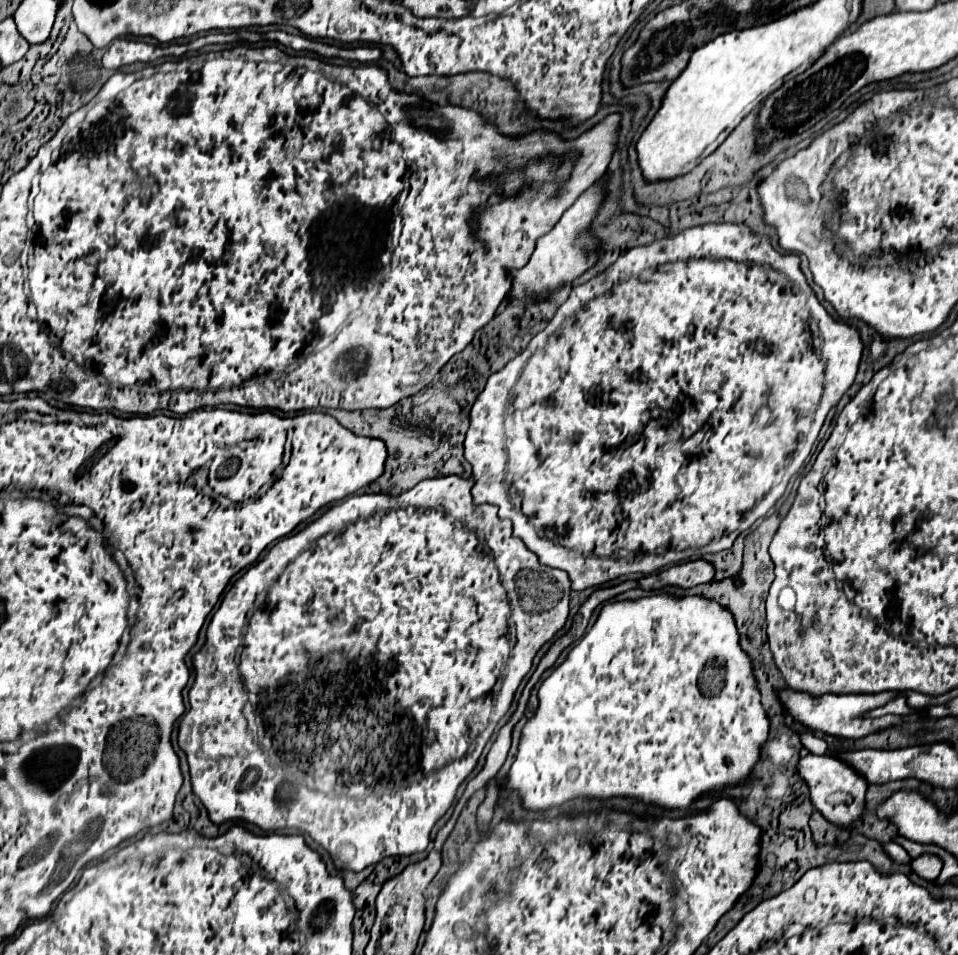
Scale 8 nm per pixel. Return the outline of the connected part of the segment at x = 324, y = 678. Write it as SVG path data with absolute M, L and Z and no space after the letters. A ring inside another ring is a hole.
M447 475L431 478L431 480L421 480L417 486L413 486L411 490L399 496L389 496L389 494L351 496L339 504L333 504L325 514L309 522L297 534L287 536L285 540L279 540L261 562L251 566L229 588L219 610L213 614L209 622L207 640L203 648L193 656L195 682L189 690L191 708L187 714L183 714L179 724L179 748L187 754L187 760L189 760L193 792L195 796L199 796L199 800L207 808L211 822L221 824L223 820L237 818L237 820L255 824L267 832L275 832L281 828L293 828L293 830L305 832L331 854L335 868L339 870L349 868L353 872L361 872L367 866L377 864L387 856L411 856L427 848L431 828L453 804L459 784L471 774L471 770L475 768L484 747L494 733L494 727L487 727L491 714L503 717L507 713L521 680L531 670L535 654L541 650L545 642L549 642L565 626L569 616L571 584L569 584L567 572L543 566L537 560L537 556L533 556L533 552L529 552L519 538L513 538L511 520L501 520L497 516L497 506L473 504L471 486L473 486L473 480L465 480L457 475ZM523 570L527 570L527 586L517 588L517 572L523 572ZM509 616L511 616L511 626L507 626ZM379 664L383 664L391 672L391 676L387 678L387 688L383 686L385 682L379 680ZM501 672L505 672L505 680L499 678ZM245 688L249 692L249 702L253 706L257 704L255 712L263 722L263 730L259 730L261 748L257 742L253 742L247 730L247 720L243 718L243 706L247 702ZM469 734L475 736L474 744L473 740L469 740Z

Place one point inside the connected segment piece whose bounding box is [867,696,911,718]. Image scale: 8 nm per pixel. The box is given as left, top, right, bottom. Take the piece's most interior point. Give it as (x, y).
(899, 706)

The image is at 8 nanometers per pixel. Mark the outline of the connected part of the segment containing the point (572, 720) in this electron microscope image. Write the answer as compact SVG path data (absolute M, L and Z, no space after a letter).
M659 594L659 596L641 598L635 602L631 602L631 600L609 602L603 606L597 622L591 626L591 630L585 636L603 636L603 644L575 646L569 652L567 660L559 668L555 668L555 672L541 684L539 708L537 708L535 716L523 728L523 736L519 742L519 752L523 756L517 754L508 773L507 788L509 788L509 792L517 790L525 809L545 812L561 807L564 799L572 800L573 796L577 796L577 798L579 796L595 796L595 798L625 796L625 798L635 798L635 800L641 800L647 804L653 802L653 804L667 806L667 808L683 808L683 806L689 806L701 792L735 786L749 778L755 762L759 760L759 748L767 740L769 720L761 706L761 694L753 676L751 660L739 648L739 634L737 634L733 616L729 612L725 612L717 602L711 602L703 596L673 598L669 594Z

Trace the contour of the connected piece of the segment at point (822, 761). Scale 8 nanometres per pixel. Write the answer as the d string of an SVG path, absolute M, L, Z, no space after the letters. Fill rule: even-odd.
M805 756L797 764L797 774L805 780L809 786L809 798L811 804L823 814L825 820L837 824L837 826L849 826L863 814L865 808L865 790L867 782L845 762L841 762L835 756Z

